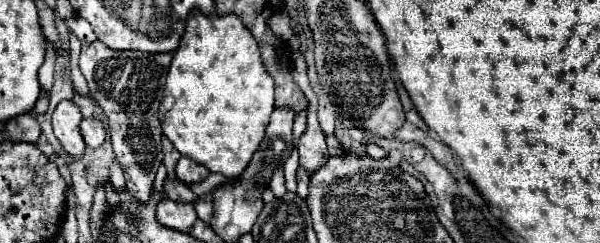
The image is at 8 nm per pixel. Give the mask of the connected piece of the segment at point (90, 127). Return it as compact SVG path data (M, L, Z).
M84 118L82 124L80 124L80 130L82 130L82 138L86 142L86 146L100 146L106 138L106 130L104 130L104 124L96 118Z

